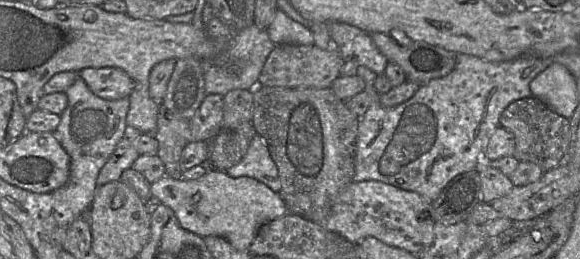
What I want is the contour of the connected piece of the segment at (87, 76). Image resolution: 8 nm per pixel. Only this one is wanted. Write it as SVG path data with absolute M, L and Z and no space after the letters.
M118 67L84 68L77 74L95 95L105 100L126 98L134 87L129 75Z

